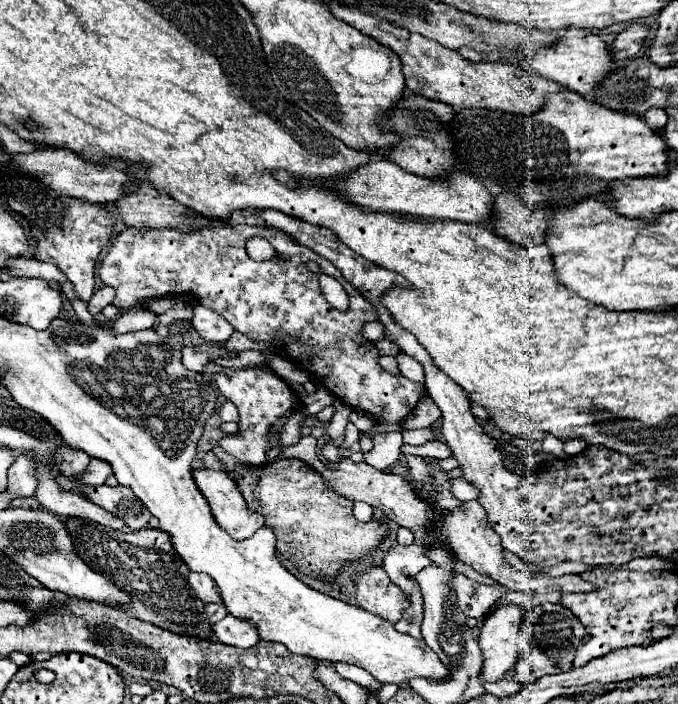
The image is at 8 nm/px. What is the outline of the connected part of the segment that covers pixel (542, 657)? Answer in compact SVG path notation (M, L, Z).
M548 603L546 611L544 611L544 607L536 607L536 609L528 611L522 619L520 629L534 641L534 647L526 655L518 657L516 667L514 667L514 671L516 671L514 679L522 685L534 683L536 679L540 679L546 673L562 673L562 671L572 669L574 653L580 647L582 637L586 635L586 629L578 621L578 617L572 611L568 611L564 605L558 605L558 603Z

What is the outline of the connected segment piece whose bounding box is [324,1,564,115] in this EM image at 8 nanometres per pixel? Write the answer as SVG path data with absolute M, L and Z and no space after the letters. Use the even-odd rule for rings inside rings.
M334 1L324 3L344 23L356 27L364 35L370 35L384 47L392 49L402 59L402 69L406 77L406 87L432 101L442 101L452 107L486 107L486 109L498 109L498 111L512 111L522 115L534 115L542 103L544 95L562 91L558 83L544 79L536 75L534 71L524 71L522 67L514 67L502 61L496 63L472 63L466 61L458 51L452 51L448 47L440 47L440 43L432 43L432 39L424 39L422 35L416 35L412 31L404 31L402 27L396 27L384 19L376 19L368 13L362 13L354 7L344 7Z

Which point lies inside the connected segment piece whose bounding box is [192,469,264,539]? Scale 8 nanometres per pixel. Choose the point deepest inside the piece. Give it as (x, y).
(228, 506)

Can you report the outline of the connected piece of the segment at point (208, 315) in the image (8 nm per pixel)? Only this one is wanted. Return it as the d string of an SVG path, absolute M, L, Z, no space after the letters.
M202 305L194 307L192 325L208 341L224 341L234 333L234 329L232 329L232 325L228 325L228 321L224 321L220 315L216 315L214 311L210 311Z

